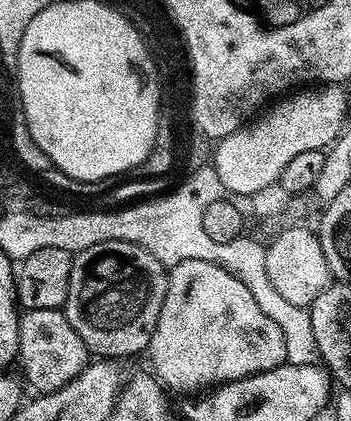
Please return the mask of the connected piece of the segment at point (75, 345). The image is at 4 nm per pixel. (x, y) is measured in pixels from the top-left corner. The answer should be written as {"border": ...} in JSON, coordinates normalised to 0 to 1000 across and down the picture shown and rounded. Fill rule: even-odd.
{"border":[[[145,732],[74,736],[57,748],[48,846],[68,905],[80,914],[85,907],[105,936],[142,936],[179,922],[179,912],[202,912],[202,903],[214,903],[214,893],[225,893],[259,857],[256,831],[225,789],[202,779],[202,760],[191,760],[182,734]]]}

